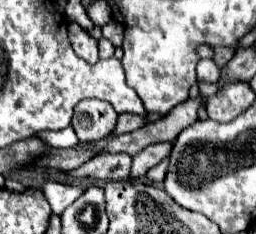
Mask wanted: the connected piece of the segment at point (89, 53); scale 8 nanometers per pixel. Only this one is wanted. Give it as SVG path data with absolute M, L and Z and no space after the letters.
M69 23L69 39L73 43L73 49L77 51L77 55L81 55L85 61L95 63L99 59L97 53L97 39L91 37L83 27L79 27L77 23Z

